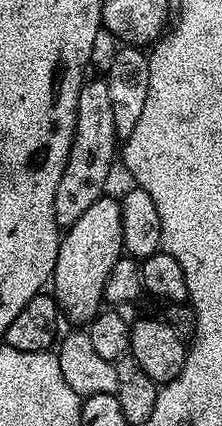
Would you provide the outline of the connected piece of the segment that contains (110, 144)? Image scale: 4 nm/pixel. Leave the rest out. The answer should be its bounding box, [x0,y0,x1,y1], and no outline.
[54,79,118,230]

